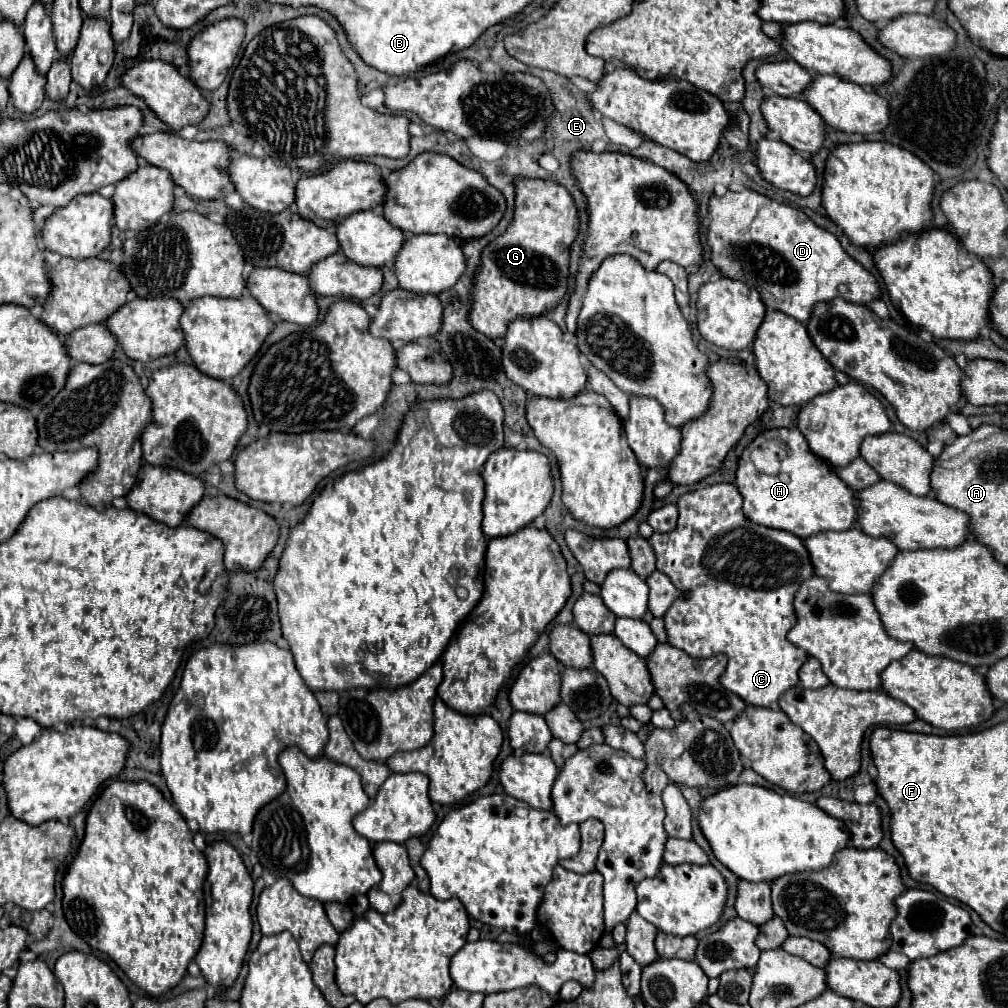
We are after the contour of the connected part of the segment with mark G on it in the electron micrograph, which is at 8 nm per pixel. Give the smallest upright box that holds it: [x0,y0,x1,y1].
[471,176,577,338]

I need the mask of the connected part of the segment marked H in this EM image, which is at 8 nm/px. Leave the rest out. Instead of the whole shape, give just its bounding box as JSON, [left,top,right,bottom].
[735,428,857,538]

